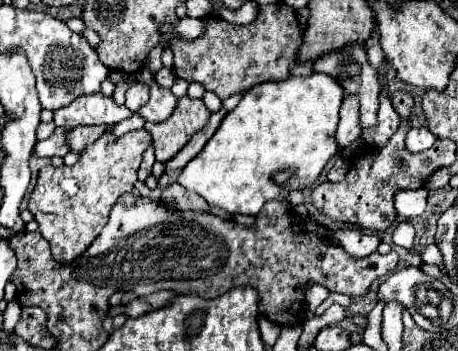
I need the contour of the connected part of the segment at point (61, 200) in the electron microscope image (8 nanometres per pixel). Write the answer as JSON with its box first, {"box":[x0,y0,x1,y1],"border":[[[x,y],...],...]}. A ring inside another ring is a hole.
{"box":[28,130,152,264],"border":[[[134,130],[124,134],[122,138],[106,132],[82,150],[76,166],[46,166],[38,172],[38,182],[28,200],[28,210],[38,222],[38,230],[42,232],[42,236],[50,242],[52,256],[56,260],[60,260],[62,264],[72,262],[100,234],[116,200],[134,188],[142,152],[150,144],[152,138],[146,130]],[[64,180],[76,180],[76,192],[72,196],[66,194]]]}

